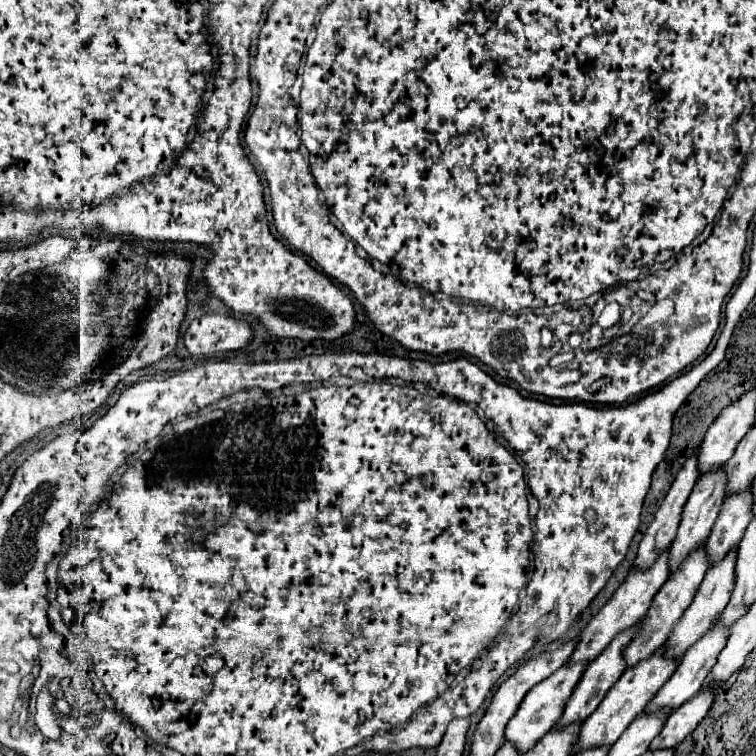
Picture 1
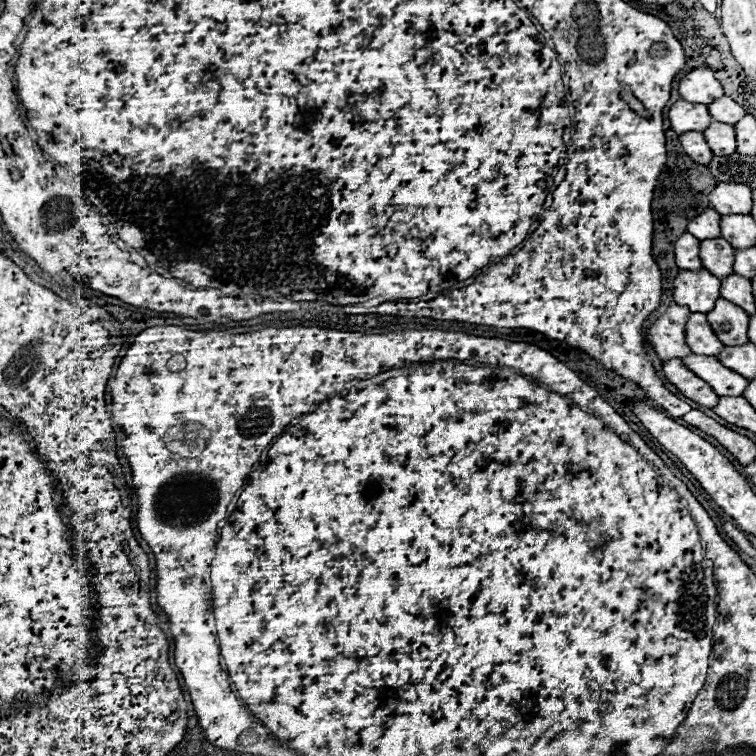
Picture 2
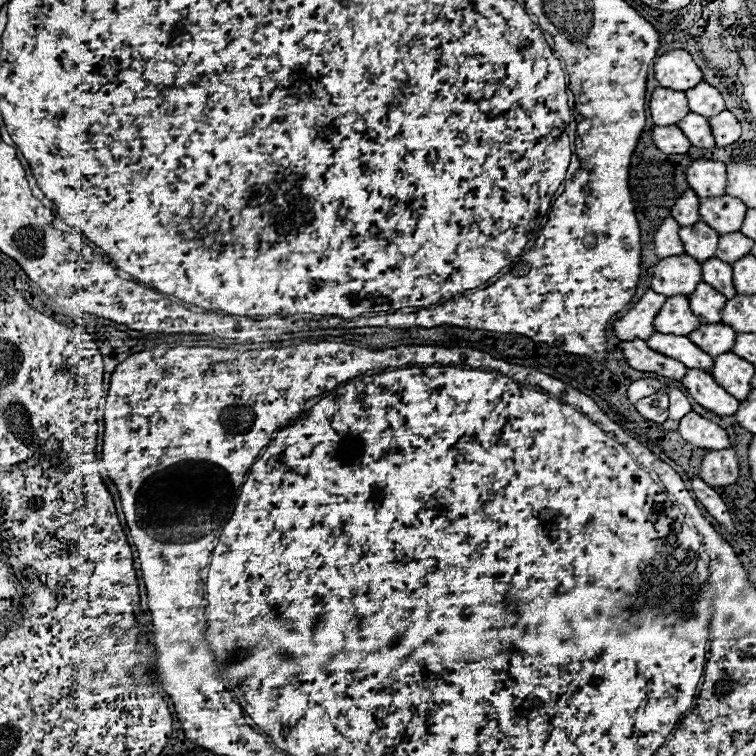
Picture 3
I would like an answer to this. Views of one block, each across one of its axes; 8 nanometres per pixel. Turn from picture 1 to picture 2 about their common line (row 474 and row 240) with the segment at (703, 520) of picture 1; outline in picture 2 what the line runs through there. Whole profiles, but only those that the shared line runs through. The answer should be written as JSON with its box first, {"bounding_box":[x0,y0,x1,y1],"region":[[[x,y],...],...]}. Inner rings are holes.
{"bounding_box":[700,238,734,278],"region":[[[712,238],[700,242],[700,260],[704,270],[718,278],[726,278],[732,274],[734,248],[724,238]]]}

